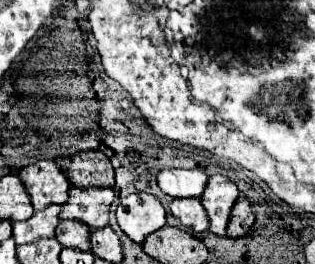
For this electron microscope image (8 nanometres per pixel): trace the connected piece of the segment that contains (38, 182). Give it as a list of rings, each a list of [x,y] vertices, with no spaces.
[[[39,160],[19,170],[19,178],[35,210],[41,210],[49,204],[65,204],[69,198],[67,192],[71,184],[53,160]]]

